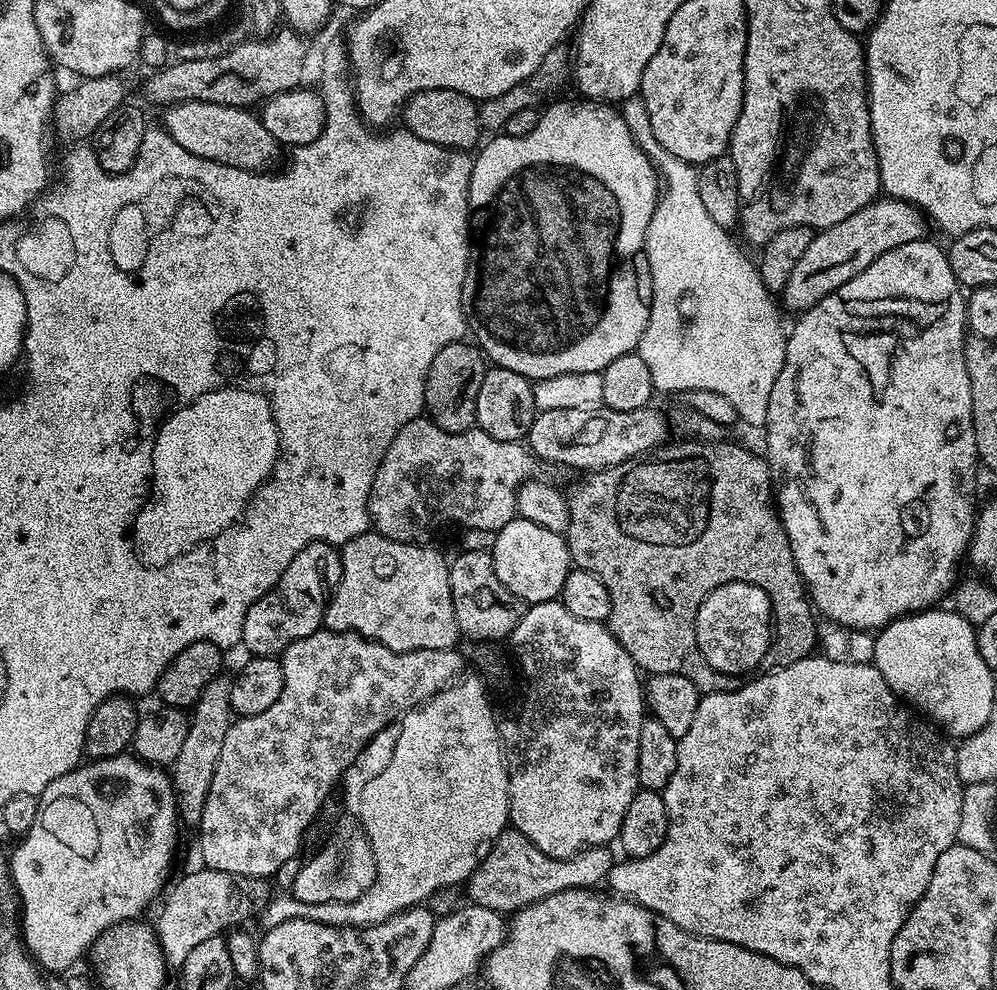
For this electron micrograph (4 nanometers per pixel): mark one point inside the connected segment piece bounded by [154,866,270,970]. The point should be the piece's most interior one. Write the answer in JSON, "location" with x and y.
{"location":[203,904]}

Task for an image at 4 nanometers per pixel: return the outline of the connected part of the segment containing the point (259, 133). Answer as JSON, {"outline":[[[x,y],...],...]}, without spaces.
{"outline":[[[182,102],[181,104],[170,104],[163,109],[164,121],[162,127],[182,150],[190,150],[190,154],[198,154],[198,158],[206,158],[214,162],[222,162],[226,166],[234,166],[251,172],[263,172],[276,160],[276,155],[282,152],[281,145],[276,143],[274,134],[266,130],[266,126],[260,121],[255,111],[246,108],[235,108],[234,106],[218,106],[210,102]]]}

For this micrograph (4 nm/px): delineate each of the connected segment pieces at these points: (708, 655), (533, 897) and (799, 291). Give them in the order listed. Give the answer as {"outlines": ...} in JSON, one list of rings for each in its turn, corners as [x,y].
{"outlines":[[[[724,583],[716,587],[701,602],[698,614],[695,616],[695,640],[698,642],[699,652],[706,662],[728,676],[744,676],[752,668],[763,663],[768,652],[772,637],[772,604],[769,596],[761,587],[753,583]]],[[[509,826],[497,838],[495,846],[488,851],[484,861],[468,877],[466,881],[466,896],[471,903],[478,906],[486,906],[490,910],[501,914],[511,914],[517,912],[520,908],[525,908],[542,898],[546,898],[550,894],[558,894],[562,890],[570,890],[571,888],[592,890],[598,886],[596,884],[602,884],[607,881],[608,875],[612,873],[612,865],[614,863],[612,850],[608,846],[585,848],[577,856],[571,856],[565,860],[551,860],[546,854],[542,854],[542,850],[538,850],[538,846],[534,846],[534,842],[530,842],[530,838],[526,838],[518,829]]],[[[877,198],[866,205],[858,214],[850,214],[838,226],[817,231],[813,235],[810,246],[806,246],[806,254],[798,258],[798,266],[786,282],[782,293],[784,304],[793,314],[799,314],[812,308],[826,294],[834,294],[838,286],[846,286],[850,278],[862,274],[870,262],[874,262],[886,250],[894,250],[898,246],[906,246],[906,242],[914,242],[925,235],[923,215],[904,200]]]]}

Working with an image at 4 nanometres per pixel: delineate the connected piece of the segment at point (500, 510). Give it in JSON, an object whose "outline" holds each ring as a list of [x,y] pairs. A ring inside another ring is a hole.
{"outline":[[[411,420],[398,430],[374,474],[368,499],[368,519],[380,535],[403,544],[427,541],[427,536],[434,535],[443,524],[457,524],[460,528],[495,534],[502,526],[517,519],[516,496],[532,476],[532,463],[533,457],[523,443],[498,441],[477,426],[466,432],[447,432],[433,420]]]}

